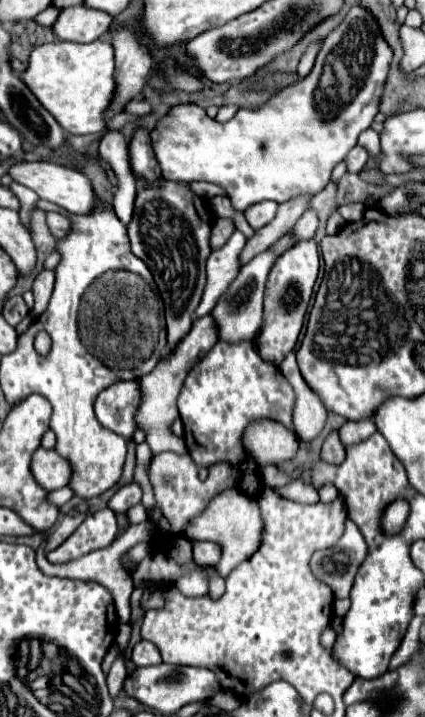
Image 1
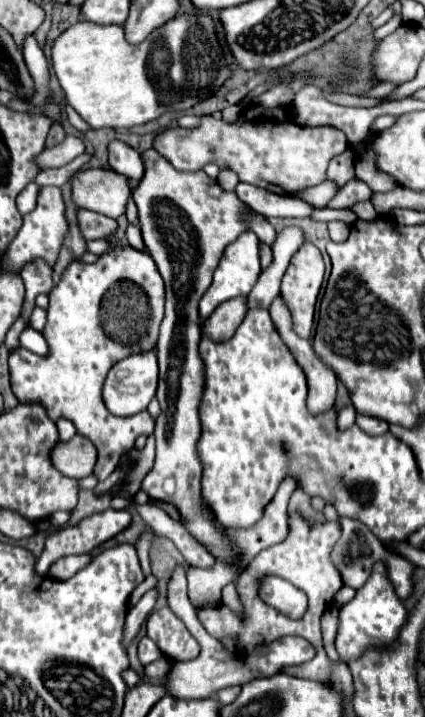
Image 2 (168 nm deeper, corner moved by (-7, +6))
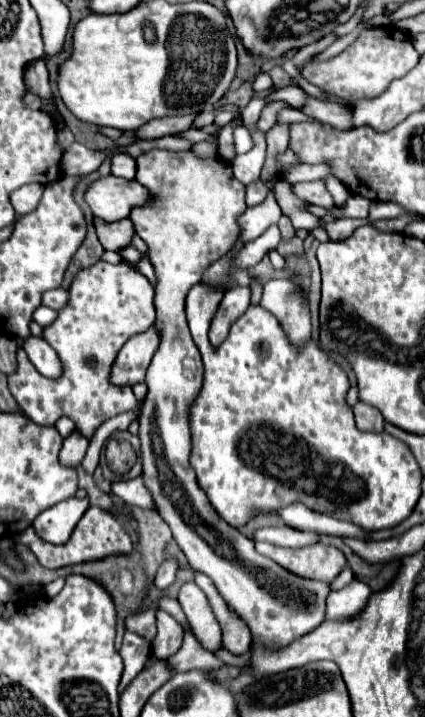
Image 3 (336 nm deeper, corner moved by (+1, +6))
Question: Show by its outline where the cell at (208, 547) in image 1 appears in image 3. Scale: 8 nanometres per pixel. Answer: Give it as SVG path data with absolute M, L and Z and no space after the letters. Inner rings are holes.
M196 572L196 584L206 594L206 598L212 606L212 612L214 612L214 616L222 628L222 648L234 656L244 654L250 648L250 640L252 640L244 620L240 620L236 616L236 612L232 612L228 608L228 604L224 604L224 598L216 592L214 584L204 574Z

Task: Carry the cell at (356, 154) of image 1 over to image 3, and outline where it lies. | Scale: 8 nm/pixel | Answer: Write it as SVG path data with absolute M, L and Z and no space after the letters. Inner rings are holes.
M320 180L294 184L292 190L300 200L304 200L308 204L314 204L314 206L320 206L326 210L334 208L334 200L332 200L332 196L328 196L328 190L324 188L324 184L320 184Z

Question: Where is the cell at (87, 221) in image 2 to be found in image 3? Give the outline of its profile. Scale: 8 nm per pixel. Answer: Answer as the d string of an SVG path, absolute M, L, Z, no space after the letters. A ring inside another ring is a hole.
M100 218L94 220L94 226L96 226L96 232L98 232L98 238L102 242L102 246L106 250L122 250L126 246L132 244L132 236L134 236L134 224L130 218L124 218L124 220L118 220L118 222L104 222Z

